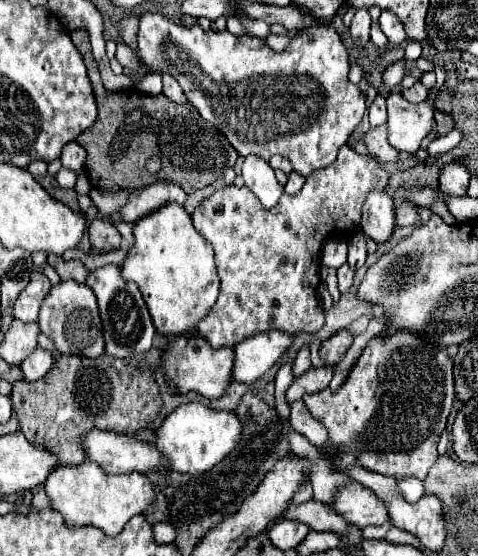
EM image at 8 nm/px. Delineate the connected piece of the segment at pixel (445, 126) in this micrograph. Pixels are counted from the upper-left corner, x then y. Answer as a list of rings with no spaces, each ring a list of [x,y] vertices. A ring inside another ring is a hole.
[[[440,110],[434,112],[434,120],[436,120],[436,134],[438,134],[438,136],[444,136],[444,134],[448,134],[450,130],[456,128],[456,126],[454,126],[454,118],[452,118],[450,114],[440,112]]]

